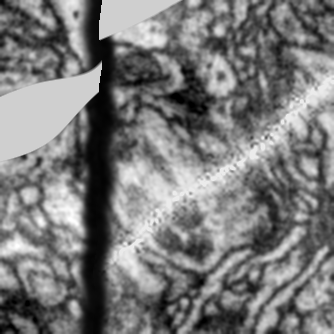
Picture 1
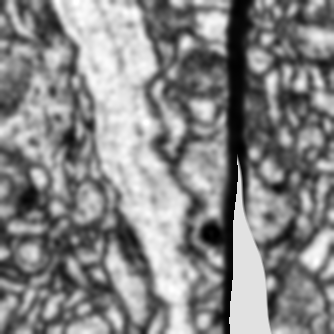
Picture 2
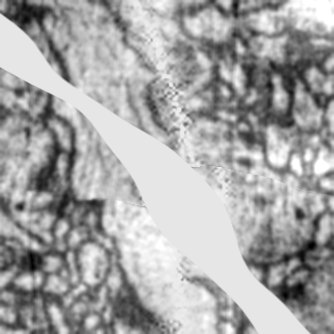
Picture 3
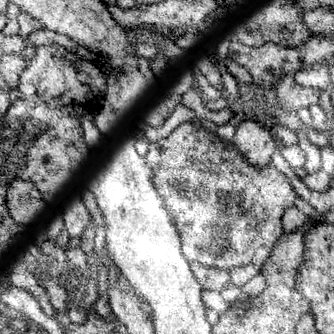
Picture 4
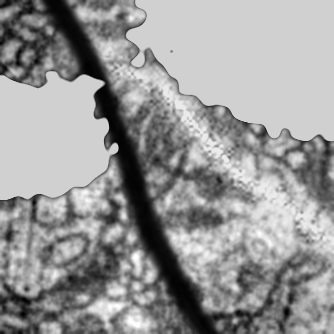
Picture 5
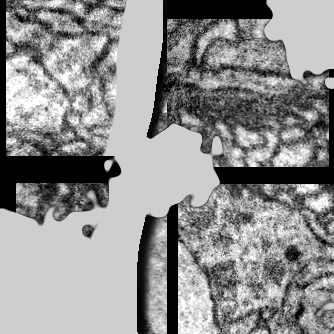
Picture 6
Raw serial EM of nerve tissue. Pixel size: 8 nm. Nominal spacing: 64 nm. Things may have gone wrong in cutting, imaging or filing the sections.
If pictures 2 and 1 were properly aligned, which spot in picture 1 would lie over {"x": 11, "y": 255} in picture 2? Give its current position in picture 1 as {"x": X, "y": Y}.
{"x": 23, "y": 290}

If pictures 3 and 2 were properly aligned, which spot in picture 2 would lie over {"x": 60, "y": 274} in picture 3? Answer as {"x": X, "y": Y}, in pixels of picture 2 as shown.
{"x": 60, "y": 216}

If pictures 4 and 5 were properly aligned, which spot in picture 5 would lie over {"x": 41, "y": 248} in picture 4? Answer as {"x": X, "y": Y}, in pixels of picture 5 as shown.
{"x": 111, "y": 293}

